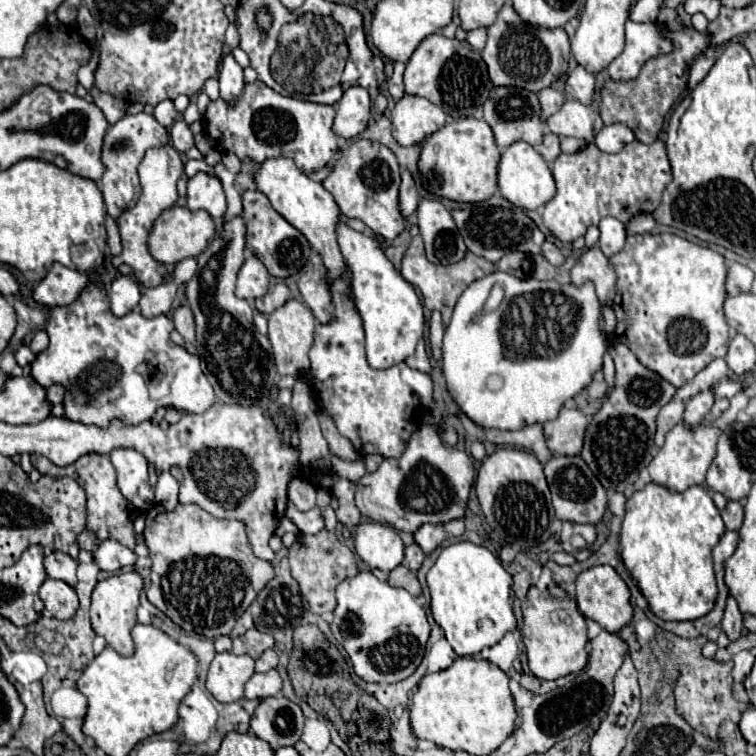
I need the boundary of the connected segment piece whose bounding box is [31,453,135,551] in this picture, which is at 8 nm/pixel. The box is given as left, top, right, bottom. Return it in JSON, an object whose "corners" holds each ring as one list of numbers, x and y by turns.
{"corners":[[89,453,83,455,79,461,75,461,69,467,55,467,47,457,41,455,31,455,31,463,33,467,41,473,41,475,51,475,51,477,71,477,75,479,87,493,87,531,93,535,89,537,89,533,85,531,83,535,79,535,79,543,87,545,89,551,95,549,95,545,103,539,115,539,119,543,123,543,125,547,133,549,135,547,135,539,133,539,133,519,135,519,135,509,129,505,129,501,121,495,121,491,117,489,115,483,115,467,109,459,109,455,99,455,99,453]]}

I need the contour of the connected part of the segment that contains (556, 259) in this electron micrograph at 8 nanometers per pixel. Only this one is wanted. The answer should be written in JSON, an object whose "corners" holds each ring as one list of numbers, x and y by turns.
{"corners":[[545,241,543,243,543,247,541,247,541,253,543,253,543,257,551,263,551,265,555,265,555,267,561,267,563,263,565,263,565,257,563,257,563,253,553,245,553,243,549,243,549,241]]}

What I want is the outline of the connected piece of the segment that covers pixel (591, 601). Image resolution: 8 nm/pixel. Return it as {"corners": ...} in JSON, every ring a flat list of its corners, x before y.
{"corners":[[595,565,593,569,579,573,575,579,575,599,577,599,579,611,585,617,597,621,609,633,617,633,621,627,625,627,631,621,633,607,629,603,629,597,631,593,625,581,615,573,611,565]]}

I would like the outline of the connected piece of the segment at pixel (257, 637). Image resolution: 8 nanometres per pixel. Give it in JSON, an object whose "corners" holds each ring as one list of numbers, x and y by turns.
{"corners":[[249,629,245,635,233,639,233,649,231,653,235,655,249,655,253,659,259,659,263,651,273,647,273,637,267,633,261,633,257,629]]}

